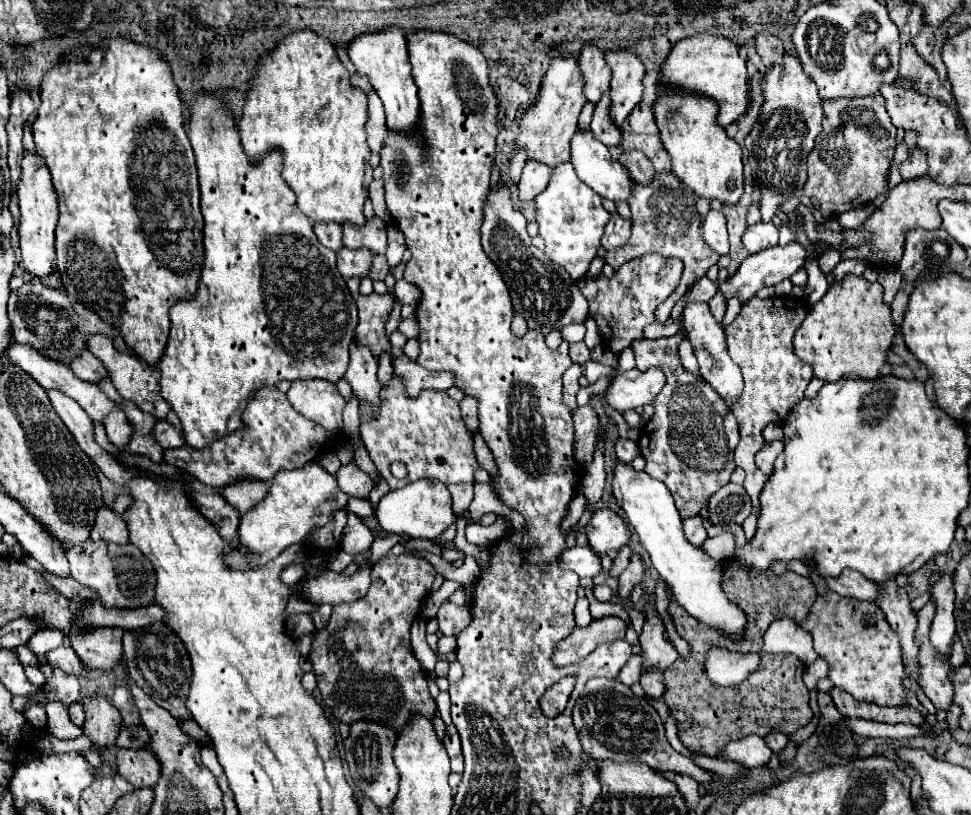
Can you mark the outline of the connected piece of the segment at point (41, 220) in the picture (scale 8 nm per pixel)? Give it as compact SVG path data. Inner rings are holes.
M26 152L22 154L22 174L16 184L16 196L20 204L20 222L18 222L18 236L20 236L20 248L22 248L22 262L24 268L32 274L42 278L44 274L50 274L54 268L54 228L56 228L56 192L52 190L52 180L48 174L48 166L40 158L40 154Z

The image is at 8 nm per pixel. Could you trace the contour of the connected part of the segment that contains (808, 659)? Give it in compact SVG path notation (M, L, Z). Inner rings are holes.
M778 618L764 632L764 652L768 654L794 654L804 664L812 664L818 654L812 648L812 636L804 632L794 620Z

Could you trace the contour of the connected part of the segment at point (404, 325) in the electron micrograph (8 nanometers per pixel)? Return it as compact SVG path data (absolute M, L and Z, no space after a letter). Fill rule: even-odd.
M416 318L414 320L402 320L400 326L398 326L398 330L402 334L406 334L408 338L418 338L418 334L420 334L420 326L418 326Z

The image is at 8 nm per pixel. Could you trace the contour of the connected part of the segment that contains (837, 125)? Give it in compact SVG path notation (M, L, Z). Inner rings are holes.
M876 92L866 98L834 98L824 100L822 132L814 150L808 154L808 180L802 188L804 196L818 198L824 218L840 216L846 210L860 208L888 190L890 160L896 146L896 128L884 106L884 98Z

